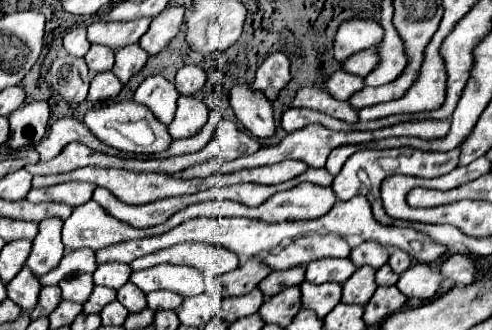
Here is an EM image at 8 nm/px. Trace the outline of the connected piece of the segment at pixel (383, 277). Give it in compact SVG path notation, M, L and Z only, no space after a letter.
M383 265L381 269L377 269L375 273L375 279L377 279L377 285L383 285L383 287L389 287L389 285L395 285L399 275L393 273L393 269L389 265Z

